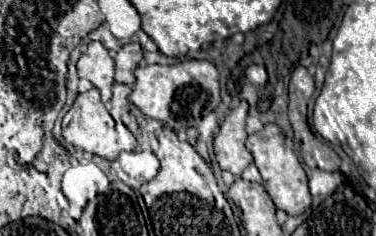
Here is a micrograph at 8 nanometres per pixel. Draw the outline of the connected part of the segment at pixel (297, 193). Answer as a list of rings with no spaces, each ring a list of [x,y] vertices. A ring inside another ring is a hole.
[[[266,124],[260,132],[248,136],[246,148],[254,156],[254,164],[262,174],[264,188],[274,200],[276,208],[282,208],[286,214],[304,214],[312,204],[312,196],[308,192],[306,172],[294,152],[292,138],[288,138],[276,124]]]

